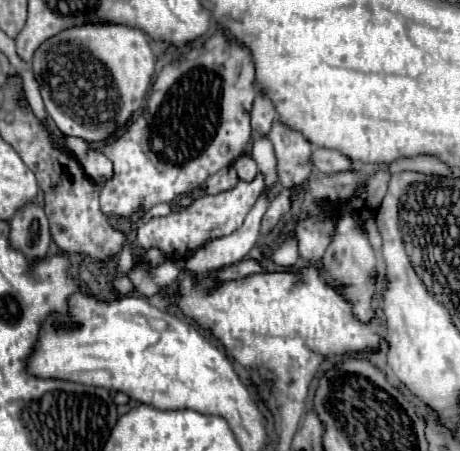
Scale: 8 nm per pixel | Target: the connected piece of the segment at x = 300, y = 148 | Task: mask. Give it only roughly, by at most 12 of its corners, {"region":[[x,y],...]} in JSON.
{"region":[[274,121],[268,139],[278,157],[282,189],[312,175],[312,143],[302,133]]}

